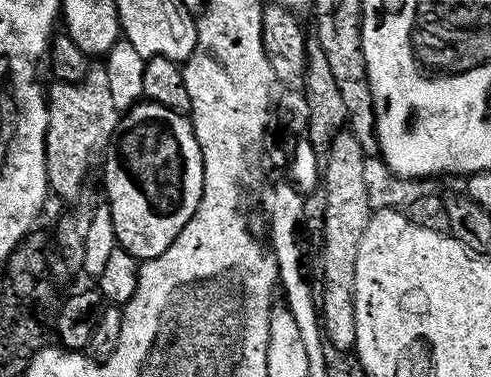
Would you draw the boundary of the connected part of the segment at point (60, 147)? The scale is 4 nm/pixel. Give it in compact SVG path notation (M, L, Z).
M95 63L87 70L87 78L77 85L52 84L47 93L47 110L49 121L47 127L47 183L52 194L63 201L75 201L83 193L83 184L87 181L87 172L95 165L95 160L102 158L115 132L119 130L121 113L113 104L112 92L109 91L109 75L102 64Z

